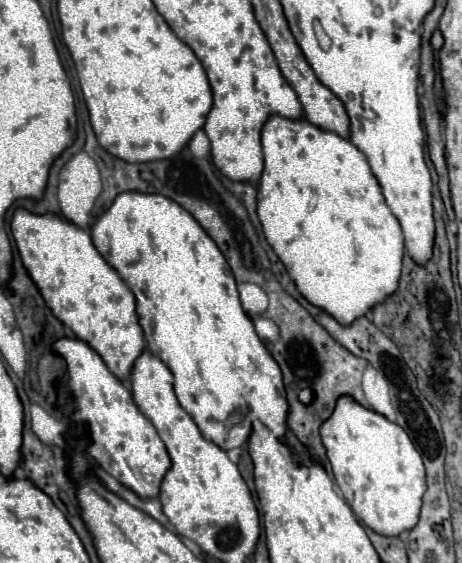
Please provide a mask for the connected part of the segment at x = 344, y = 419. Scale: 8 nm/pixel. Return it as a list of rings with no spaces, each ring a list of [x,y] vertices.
[[[341,396],[335,412],[321,426],[321,440],[327,448],[335,482],[365,526],[381,536],[399,536],[419,522],[421,498],[427,488],[425,466],[401,426],[367,410],[353,398]]]

